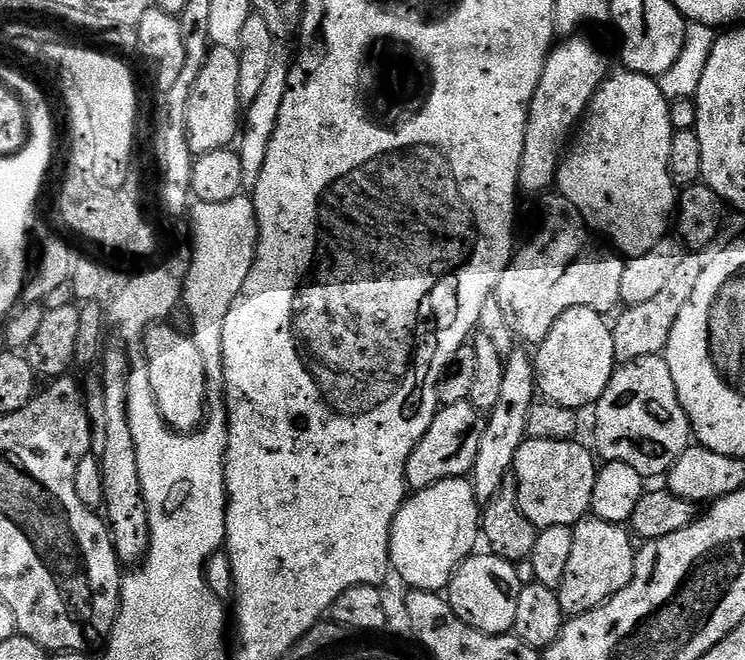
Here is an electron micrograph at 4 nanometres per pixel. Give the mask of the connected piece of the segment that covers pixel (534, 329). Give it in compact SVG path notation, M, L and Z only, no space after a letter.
M559 194L545 195L540 204L540 229L532 236L532 241L524 249L513 255L502 278L496 283L494 304L500 307L508 328L516 336L521 336L531 346L538 346L550 334L550 326L566 314L566 310L589 308L601 314L615 313L621 307L620 295L626 291L624 282L625 261L615 251L603 252L592 241L593 233L589 231L580 217L576 207Z

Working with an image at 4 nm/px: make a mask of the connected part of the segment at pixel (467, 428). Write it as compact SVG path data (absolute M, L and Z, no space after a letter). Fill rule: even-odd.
M468 400L443 405L437 411L434 422L430 422L430 430L426 430L426 434L410 454L404 471L409 489L421 492L443 480L467 477L478 458L478 446L482 442L484 430L482 414Z

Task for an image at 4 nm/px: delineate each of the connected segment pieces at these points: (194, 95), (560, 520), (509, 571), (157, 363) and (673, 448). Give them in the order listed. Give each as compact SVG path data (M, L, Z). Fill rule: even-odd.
M213 47L208 54L208 64L190 91L185 120L189 148L196 156L229 147L237 139L238 125L242 120L242 105L238 98L239 61L237 49Z
M528 438L514 458L512 472L520 509L537 530L550 526L574 526L589 515L598 460L591 447L583 448L576 443L575 439L548 441Z
M473 554L460 563L446 589L448 605L474 630L488 636L506 636L516 627L518 618L518 594L522 585L518 582L516 564L501 556Z
M167 322L155 323L144 335L142 355L148 366L148 388L152 391L156 408L160 412L160 419L167 422L168 427L176 432L187 434L197 431L206 419L207 380L206 363L203 362L202 353L192 337L183 337Z
M663 355L638 358L629 364L620 364L612 373L610 382L602 398L594 405L596 411L595 451L601 461L617 460L634 466L645 478L663 477L675 460L690 446L693 439L692 428L688 425L688 415L682 410L674 378L670 378L670 366Z

